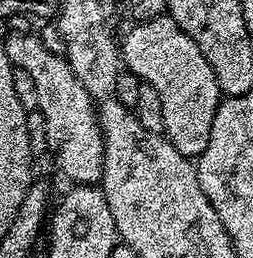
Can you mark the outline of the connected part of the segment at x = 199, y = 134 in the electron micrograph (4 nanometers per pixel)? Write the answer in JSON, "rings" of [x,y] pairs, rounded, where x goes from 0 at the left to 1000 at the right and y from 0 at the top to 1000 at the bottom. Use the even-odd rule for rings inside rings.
{"rings":[[[668,62],[605,70],[581,85],[518,97],[518,116],[474,147],[474,240],[502,271],[545,298],[573,329],[617,341],[632,368],[632,403],[648,419],[652,535],[731,612],[779,620],[822,574],[822,527],[838,527],[838,465],[854,450],[854,419],[870,391],[870,353],[854,326],[854,279],[838,279],[838,248],[806,233],[806,202],[775,186],[759,140],[743,140]]]}

